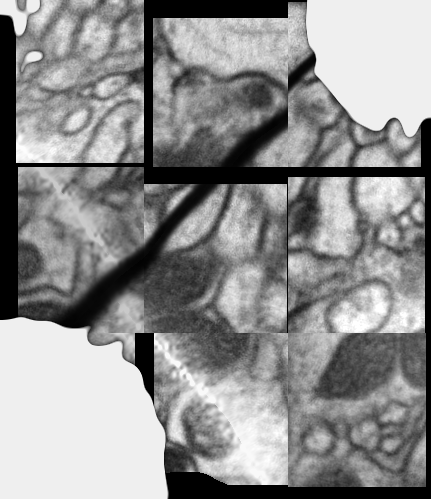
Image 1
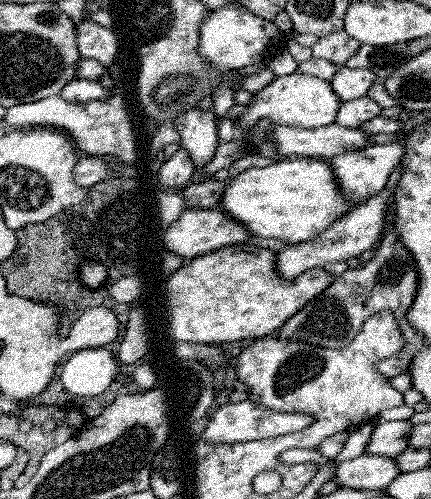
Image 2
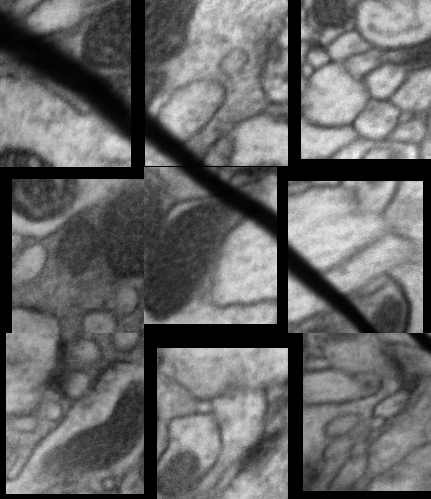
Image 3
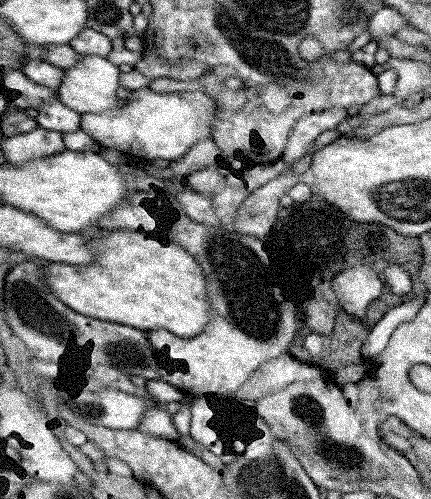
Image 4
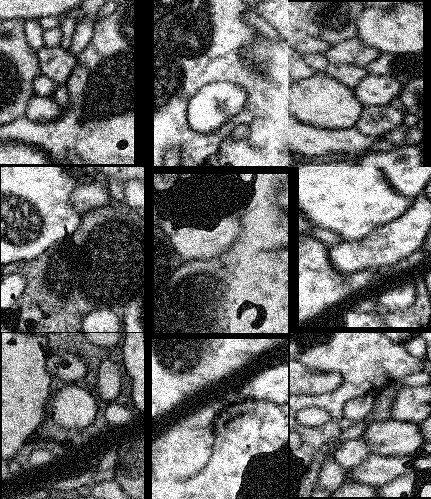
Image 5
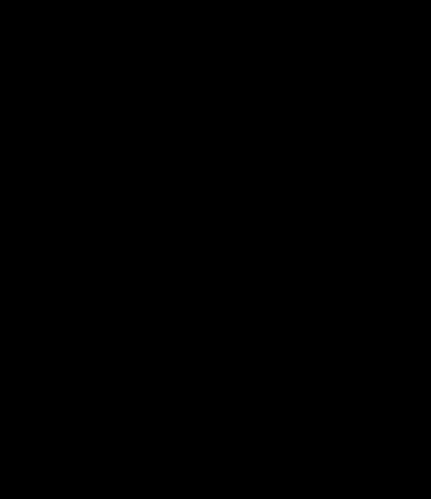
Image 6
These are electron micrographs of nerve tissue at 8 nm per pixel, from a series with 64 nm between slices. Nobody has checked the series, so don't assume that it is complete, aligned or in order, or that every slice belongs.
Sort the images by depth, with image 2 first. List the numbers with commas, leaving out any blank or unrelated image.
2, 5, 1, 3, 4

